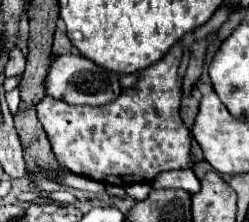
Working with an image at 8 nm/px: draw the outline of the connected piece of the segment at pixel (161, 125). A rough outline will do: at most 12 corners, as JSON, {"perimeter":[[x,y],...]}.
{"perimeter":[[177,42],[107,106],[45,96],[57,162],[111,186],[193,168]]}

